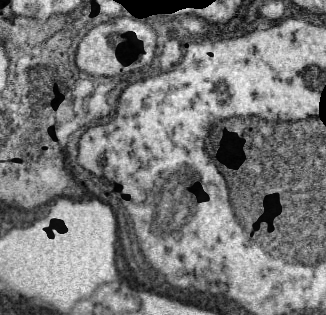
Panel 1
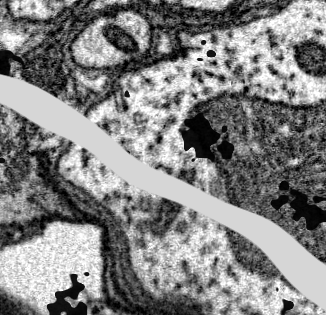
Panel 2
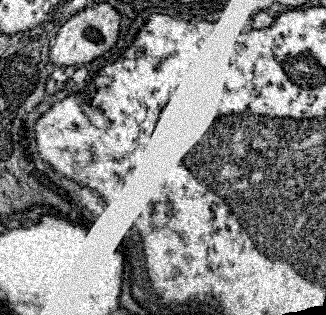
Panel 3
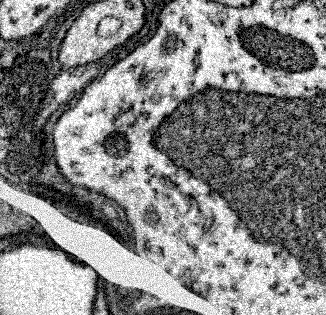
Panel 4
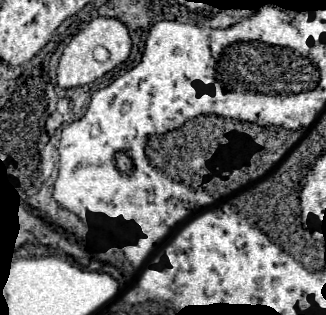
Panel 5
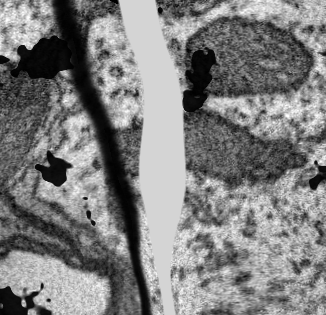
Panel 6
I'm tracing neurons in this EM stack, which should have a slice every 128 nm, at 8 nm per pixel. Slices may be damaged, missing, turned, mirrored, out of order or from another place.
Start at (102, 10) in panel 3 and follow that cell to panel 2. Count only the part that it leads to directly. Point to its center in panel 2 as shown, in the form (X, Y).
(108, 41)

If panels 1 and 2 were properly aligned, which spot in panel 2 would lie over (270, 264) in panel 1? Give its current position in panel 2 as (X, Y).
(260, 279)

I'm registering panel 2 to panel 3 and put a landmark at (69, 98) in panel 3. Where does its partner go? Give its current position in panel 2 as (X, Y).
(89, 99)

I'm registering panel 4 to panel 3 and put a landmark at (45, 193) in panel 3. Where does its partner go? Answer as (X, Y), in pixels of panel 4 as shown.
(64, 193)

